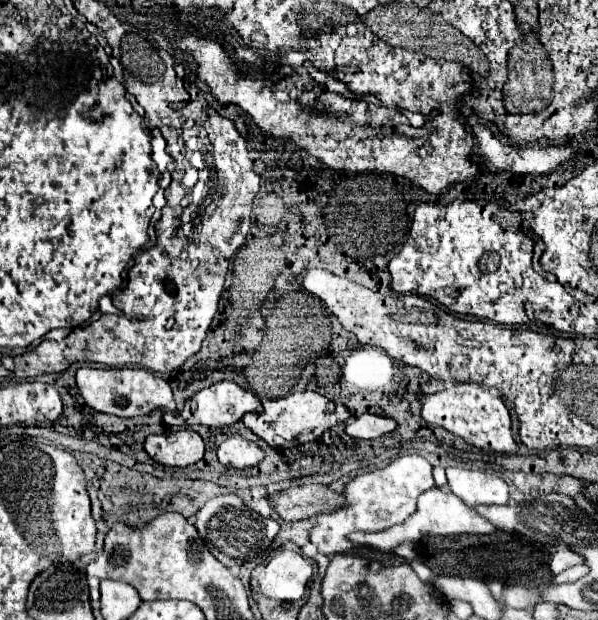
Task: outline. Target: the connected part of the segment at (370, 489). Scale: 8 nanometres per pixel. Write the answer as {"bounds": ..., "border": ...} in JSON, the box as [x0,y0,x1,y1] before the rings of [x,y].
{"bounds":[309,454,447,556],"border":[[[417,454],[401,456],[381,470],[355,476],[347,482],[345,490],[341,492],[341,496],[345,498],[345,508],[339,508],[329,514],[319,514],[317,524],[309,532],[309,542],[315,544],[317,550],[325,556],[347,554],[357,548],[365,548],[349,542],[347,536],[351,532],[381,532],[387,530],[389,526],[401,524],[417,510],[419,494],[423,494],[429,488],[435,488],[435,484],[437,486],[447,484],[445,468],[433,468],[433,476],[431,476],[431,464]]]}

